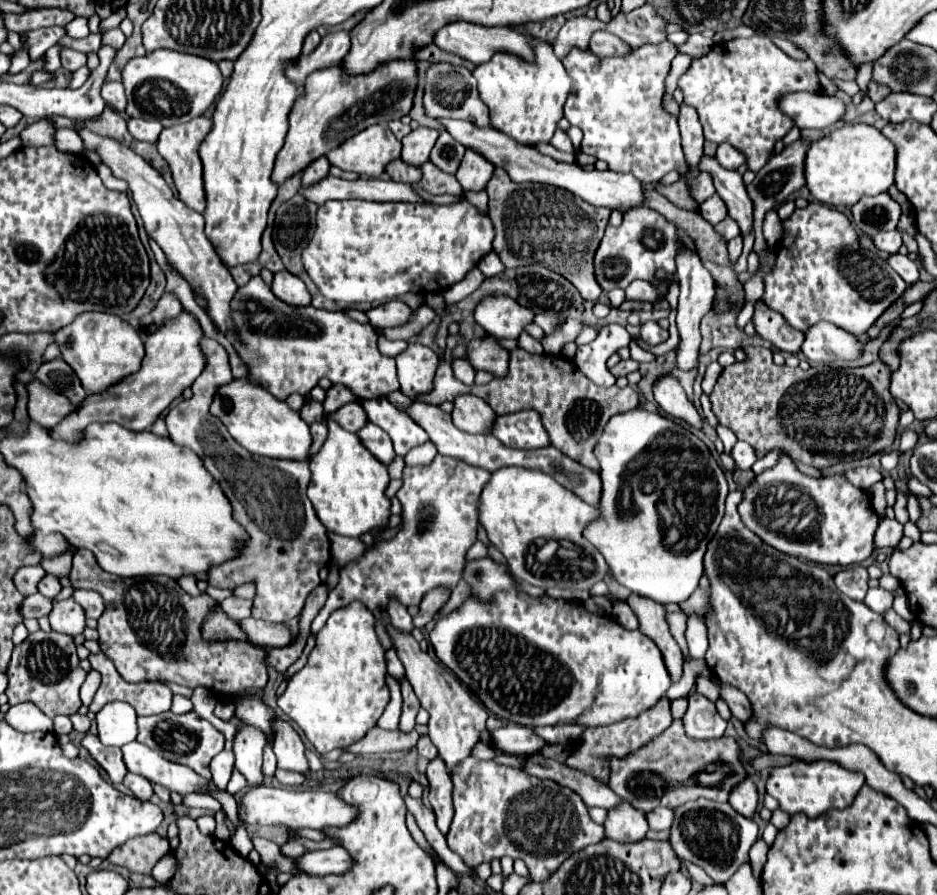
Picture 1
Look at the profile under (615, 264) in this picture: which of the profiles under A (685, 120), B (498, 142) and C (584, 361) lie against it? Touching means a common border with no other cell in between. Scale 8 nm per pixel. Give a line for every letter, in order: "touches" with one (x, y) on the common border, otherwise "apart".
A: apart
B: touches (633, 208)
C: apart

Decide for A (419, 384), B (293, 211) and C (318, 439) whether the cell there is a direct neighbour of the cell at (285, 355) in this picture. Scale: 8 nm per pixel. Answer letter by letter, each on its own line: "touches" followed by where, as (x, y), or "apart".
A: touches (396, 373)
B: touches (325, 308)
C: apart

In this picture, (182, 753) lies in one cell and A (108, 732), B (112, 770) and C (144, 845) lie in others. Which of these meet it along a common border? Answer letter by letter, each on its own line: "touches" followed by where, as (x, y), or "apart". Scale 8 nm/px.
A: touches (136, 728)
B: apart
C: apart

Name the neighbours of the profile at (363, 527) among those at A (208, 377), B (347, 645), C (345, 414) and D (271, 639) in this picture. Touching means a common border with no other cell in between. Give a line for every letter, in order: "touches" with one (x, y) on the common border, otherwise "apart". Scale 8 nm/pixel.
A: touches (311, 502)
B: apart
C: touches (341, 426)
D: apart

